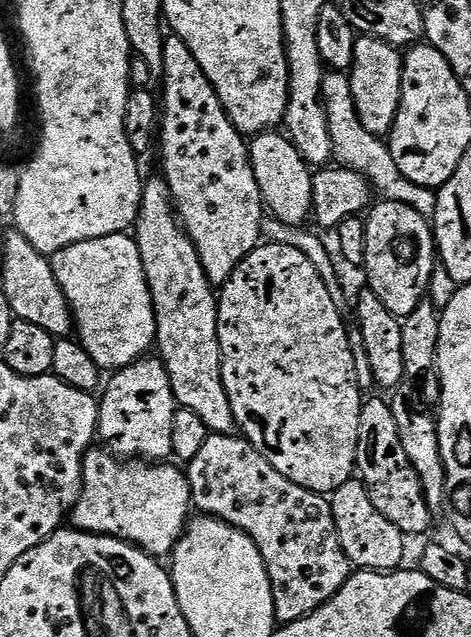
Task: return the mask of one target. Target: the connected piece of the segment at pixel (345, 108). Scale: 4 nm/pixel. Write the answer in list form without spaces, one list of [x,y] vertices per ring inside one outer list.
[[[329,71],[324,77],[320,95],[324,101],[324,113],[330,126],[332,153],[335,159],[343,167],[352,168],[358,174],[366,177],[369,184],[383,199],[402,202],[406,206],[418,210],[418,214],[429,218],[435,217],[436,192],[410,182],[410,178],[406,178],[406,174],[402,174],[402,170],[398,170],[398,162],[394,162],[387,143],[381,137],[370,134],[370,130],[366,130],[366,126],[362,126],[354,102],[351,79],[343,71]]]

